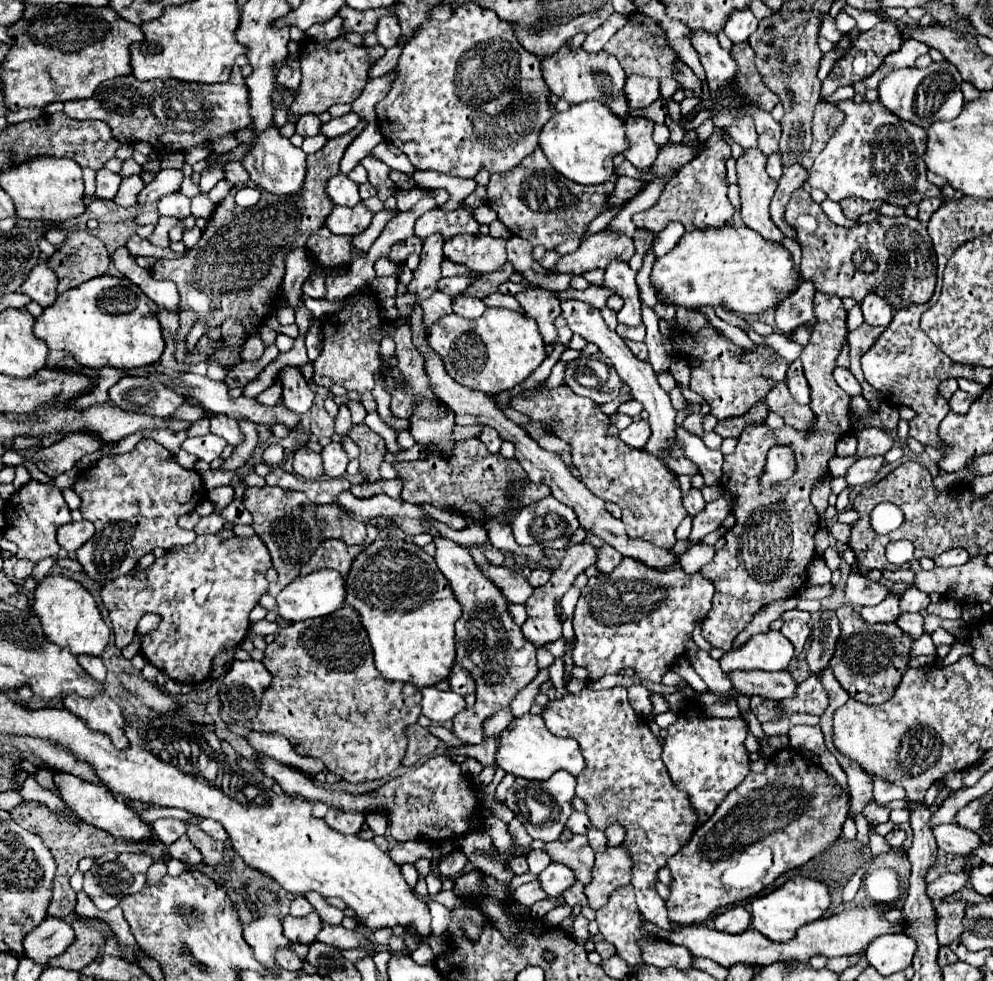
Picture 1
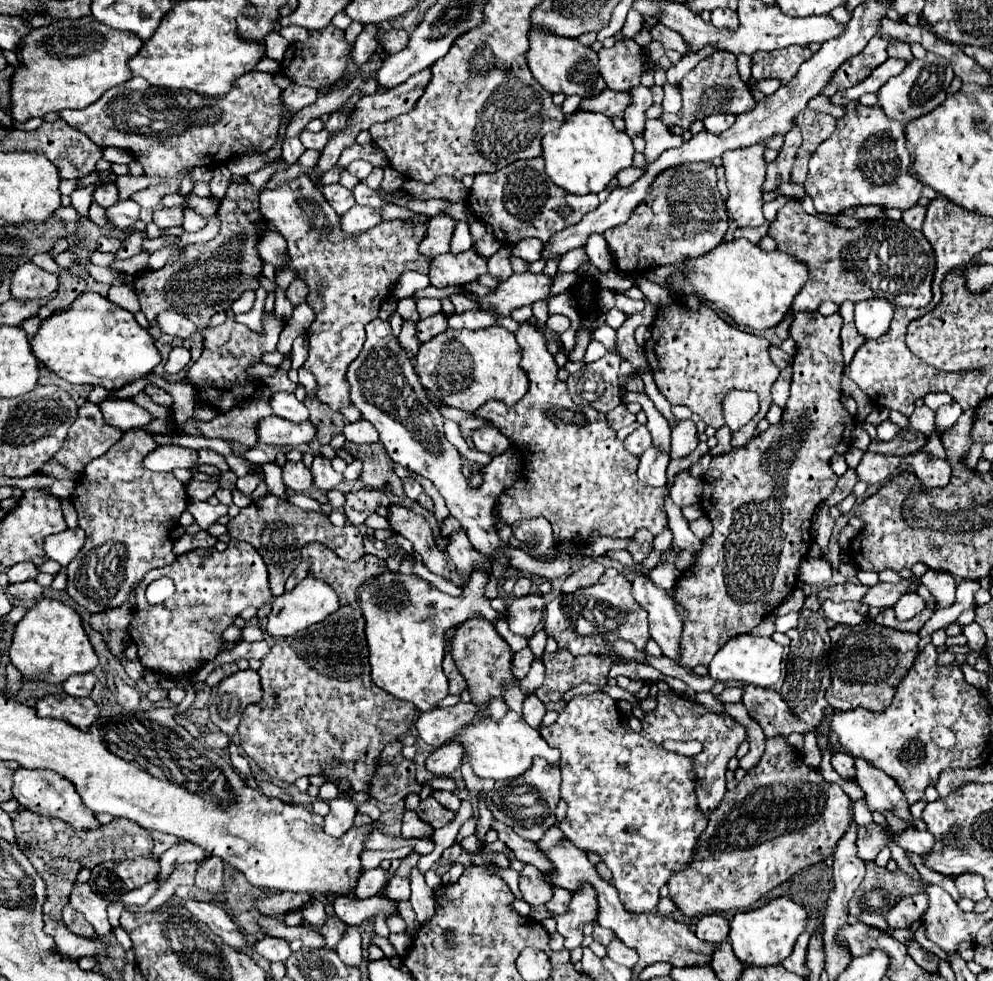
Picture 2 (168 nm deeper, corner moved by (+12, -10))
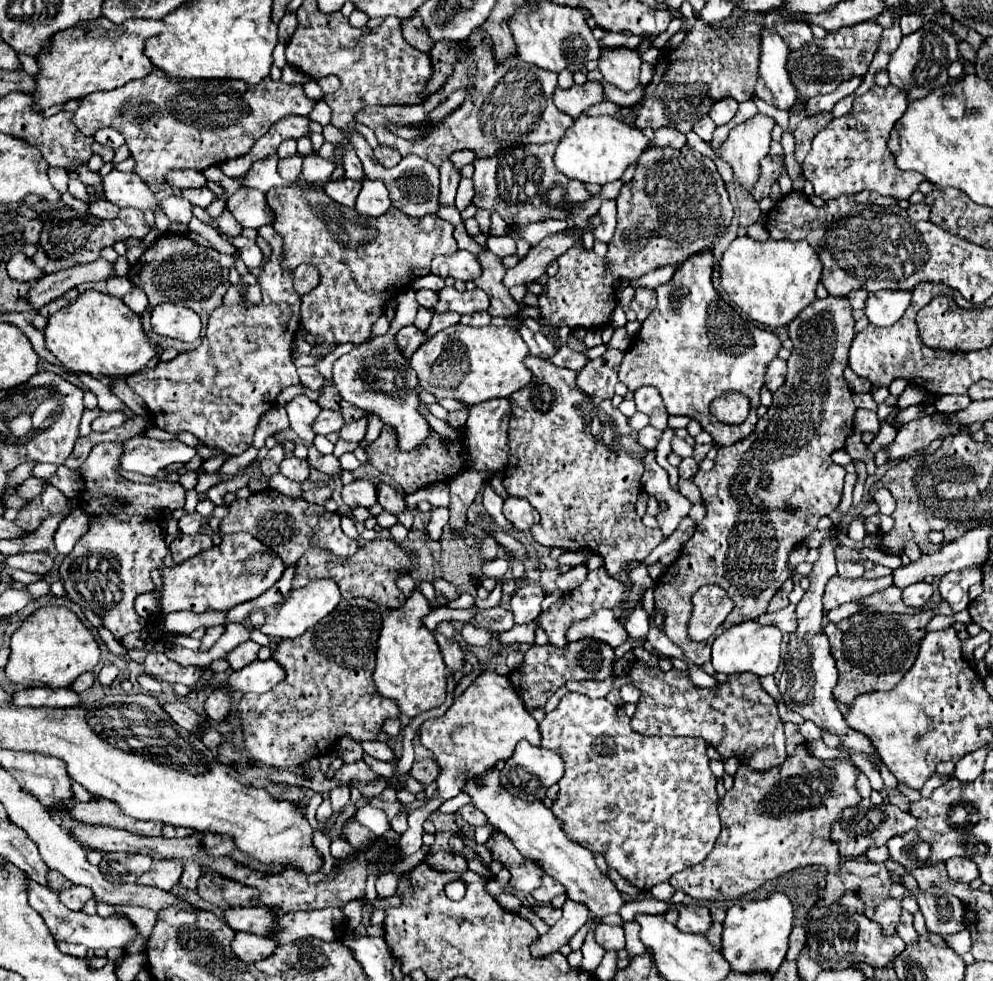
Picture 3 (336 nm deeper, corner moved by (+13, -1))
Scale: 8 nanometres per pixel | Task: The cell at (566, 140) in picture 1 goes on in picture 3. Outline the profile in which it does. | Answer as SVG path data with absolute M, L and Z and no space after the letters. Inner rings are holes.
M581 115L561 139L557 153L555 153L555 165L569 179L577 179L581 183L605 185L605 183L617 181L629 165L637 163L639 155L647 147L649 147L649 139L643 135L643 131L623 123L617 117Z

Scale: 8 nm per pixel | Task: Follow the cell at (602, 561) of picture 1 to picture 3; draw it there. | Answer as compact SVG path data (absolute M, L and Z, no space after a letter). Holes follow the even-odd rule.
M577 565L575 569L571 569L569 573L563 573L559 579L557 579L557 587L567 593L567 591L573 591L577 589L587 577L587 567L585 565Z

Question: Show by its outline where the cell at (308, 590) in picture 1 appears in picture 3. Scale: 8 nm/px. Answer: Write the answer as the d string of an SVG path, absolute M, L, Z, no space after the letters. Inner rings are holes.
M319 579L317 583L309 583L309 587L291 591L287 601L281 603L275 611L271 611L267 615L267 621L261 627L261 631L267 633L269 637L277 637L277 639L295 639L295 637L303 635L307 629L315 627L323 617L327 617L337 607L339 601L341 601L341 595L337 591L337 585L331 579Z

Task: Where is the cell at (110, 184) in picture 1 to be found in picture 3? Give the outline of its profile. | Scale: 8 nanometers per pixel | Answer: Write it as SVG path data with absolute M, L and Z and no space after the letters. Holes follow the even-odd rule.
M111 171L103 177L103 193L105 197L119 207L137 207L141 211L155 213L155 225L161 233L171 231L171 221L165 217L161 203L155 199L149 185L137 173L119 173Z

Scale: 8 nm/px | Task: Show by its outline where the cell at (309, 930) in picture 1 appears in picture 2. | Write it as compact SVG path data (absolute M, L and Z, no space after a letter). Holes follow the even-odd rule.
M266 936L266 938L258 940L256 950L270 962L274 962L274 960L284 962L292 954L290 944L286 940L282 940L282 938L274 938L274 936Z

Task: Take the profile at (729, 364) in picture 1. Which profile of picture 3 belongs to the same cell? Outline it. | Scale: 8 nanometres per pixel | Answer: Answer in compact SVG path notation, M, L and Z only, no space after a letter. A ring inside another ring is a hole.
M705 247L705 251L681 263L675 275L655 289L657 309L643 321L633 345L625 351L619 365L619 381L625 383L629 391L645 385L655 387L669 413L697 419L703 431L713 437L713 443L725 447L753 433L759 389L765 383L765 367L777 357L781 341L775 333L759 329L725 303L711 283L711 273L713 249ZM673 287L689 287L689 295L677 311L669 309L669 291ZM727 393L741 393L749 399L749 417L739 425L727 425L709 411L709 403Z

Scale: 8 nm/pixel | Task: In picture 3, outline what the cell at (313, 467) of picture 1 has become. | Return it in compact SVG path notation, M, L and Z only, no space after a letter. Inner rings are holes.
M287 457L281 463L281 473L293 481L303 483L309 477L309 463L305 459L297 459L297 457Z

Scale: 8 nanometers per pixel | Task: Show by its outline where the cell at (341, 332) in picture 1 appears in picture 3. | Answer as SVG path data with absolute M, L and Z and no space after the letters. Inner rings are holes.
M277 187L267 193L269 207L275 213L273 227L285 239L285 269L295 269L301 263L315 265L321 273L321 283L315 291L303 297L301 325L315 337L325 337L325 345L315 345L311 355L325 355L333 351L337 337L359 345L371 335L371 325L383 315L383 307L399 289L413 279L431 273L435 255L453 255L457 241L453 239L453 225L437 215L425 219L407 217L391 207L381 217L359 215L355 209L333 203L319 191L305 191L299 187ZM367 233L377 233L373 241L365 241Z

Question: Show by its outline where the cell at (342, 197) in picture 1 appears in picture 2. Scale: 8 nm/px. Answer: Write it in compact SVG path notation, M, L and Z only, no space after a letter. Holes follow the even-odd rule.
M328 184L322 186L322 194L328 200L328 204L336 210L338 216L342 216L344 212L348 212L354 206L354 196L348 188L340 186L340 184Z

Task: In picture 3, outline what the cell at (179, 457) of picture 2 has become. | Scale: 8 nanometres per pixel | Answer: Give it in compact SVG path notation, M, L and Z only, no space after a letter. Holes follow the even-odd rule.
M139 435L125 441L119 463L125 471L155 477L161 469L173 463L187 463L191 457L195 457L195 449L181 441L155 441Z

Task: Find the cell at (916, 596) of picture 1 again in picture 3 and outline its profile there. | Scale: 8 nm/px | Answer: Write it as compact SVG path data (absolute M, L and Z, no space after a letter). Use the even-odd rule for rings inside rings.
M925 581L913 583L903 589L903 603L909 607L923 609L927 605L927 601L931 599L931 595L933 595L933 587L929 583L925 583Z

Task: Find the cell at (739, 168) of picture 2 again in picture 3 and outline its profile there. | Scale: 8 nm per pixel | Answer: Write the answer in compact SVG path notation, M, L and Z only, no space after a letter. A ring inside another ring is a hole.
M757 113L731 129L727 141L723 143L721 157L731 163L733 173L745 191L749 191L749 187L757 181L759 161L769 153L773 125L775 121L771 117Z

